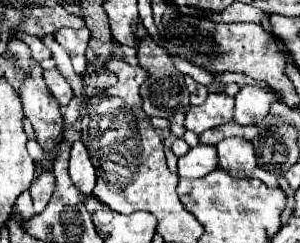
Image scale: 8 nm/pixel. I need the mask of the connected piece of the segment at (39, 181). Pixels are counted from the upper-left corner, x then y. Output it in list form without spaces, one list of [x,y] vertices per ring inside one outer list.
[[[41,170],[39,176],[33,180],[31,188],[29,188],[29,194],[33,198],[33,208],[35,208],[35,214],[41,214],[45,210],[45,206],[49,204],[51,200],[51,194],[55,190],[55,178],[53,178],[53,172],[51,170]]]

